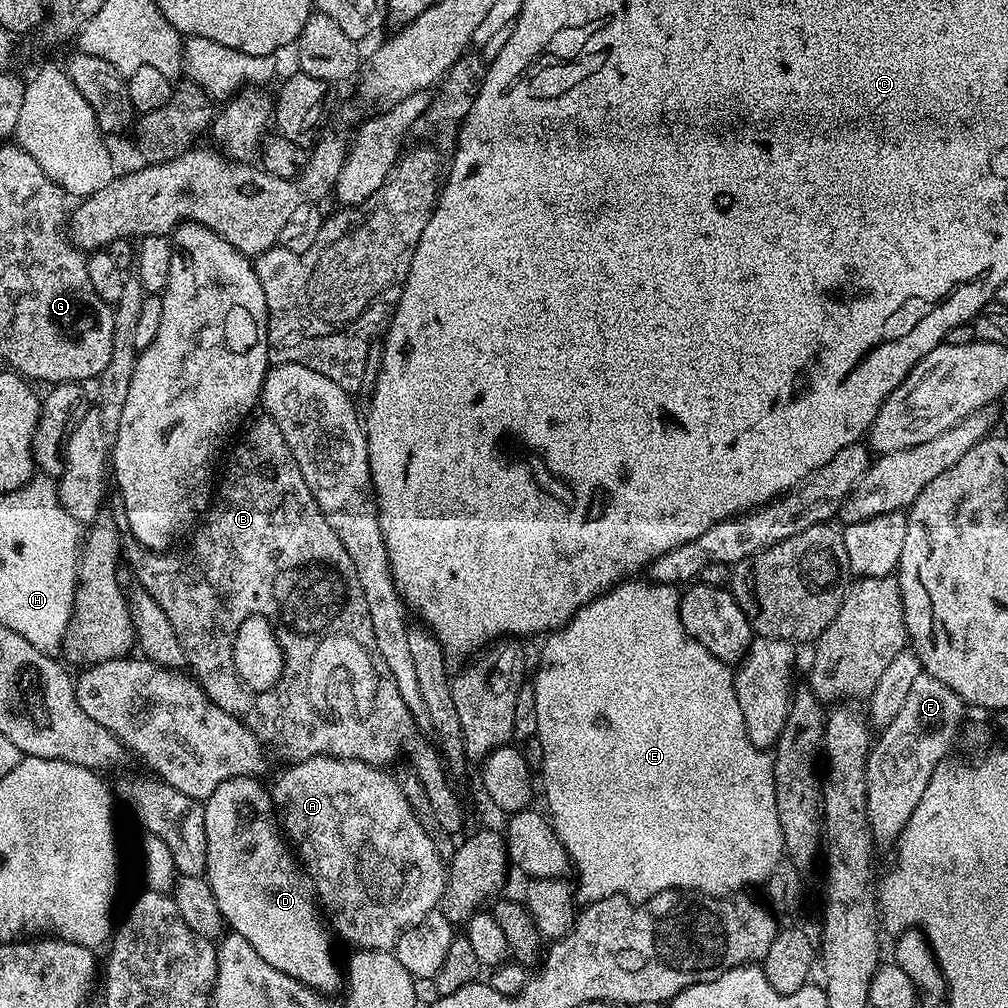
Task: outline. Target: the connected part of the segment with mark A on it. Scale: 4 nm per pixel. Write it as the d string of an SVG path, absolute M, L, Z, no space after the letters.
M315 756L309 760L293 763L285 768L288 769L277 778L276 785L271 785L272 803L276 806L284 804L283 831L286 833L301 865L306 869L309 878L316 883L318 904L330 925L331 931L337 937L340 935L346 943L353 944L351 947L356 950L365 948L366 950L387 952L395 949L402 930L406 930L414 922L422 922L422 918L426 918L426 914L437 911L438 905L441 903L446 887L446 864L438 854L435 840L428 835L428 831L418 822L418 818L411 810L410 802L407 801L403 790L399 788L395 775L388 773L387 776L384 773L387 771L383 767L358 762L357 760L340 760L336 756Z

